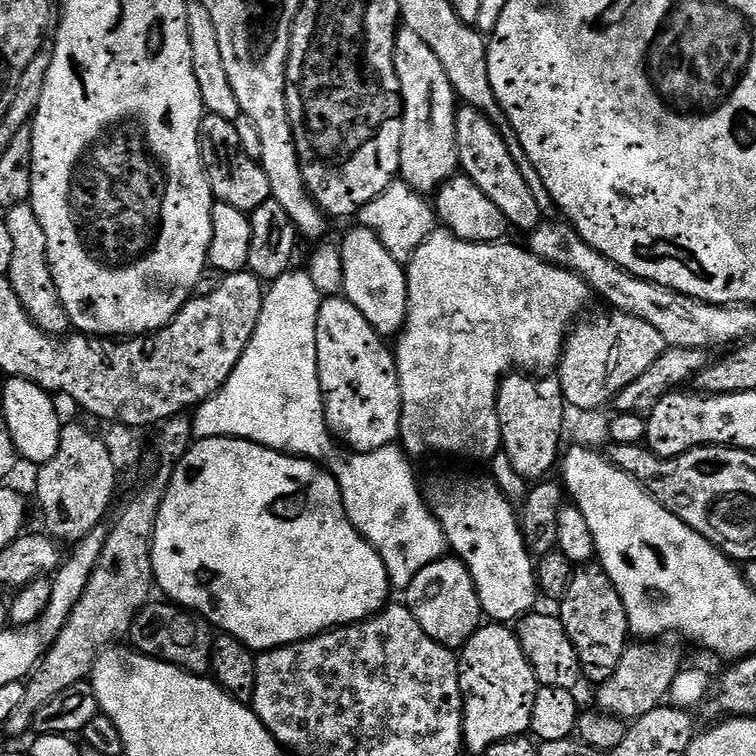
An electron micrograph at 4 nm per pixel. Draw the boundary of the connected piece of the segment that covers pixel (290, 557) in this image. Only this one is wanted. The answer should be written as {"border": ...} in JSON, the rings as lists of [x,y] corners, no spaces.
{"border":[[[214,437],[209,440],[197,439],[188,453],[172,468],[172,477],[164,495],[162,506],[158,510],[158,522],[152,539],[152,574],[157,589],[165,592],[167,599],[179,604],[190,612],[204,617],[213,629],[238,638],[247,648],[257,653],[267,652],[270,648],[281,648],[287,644],[296,644],[300,640],[309,640],[321,632],[330,632],[333,628],[342,628],[349,624],[358,624],[376,615],[389,603],[390,585],[388,571],[382,558],[361,536],[359,530],[350,522],[344,509],[344,499],[340,487],[328,469],[310,460],[298,456],[288,456],[285,452],[275,452],[261,444],[249,440],[237,440],[234,437]]]}

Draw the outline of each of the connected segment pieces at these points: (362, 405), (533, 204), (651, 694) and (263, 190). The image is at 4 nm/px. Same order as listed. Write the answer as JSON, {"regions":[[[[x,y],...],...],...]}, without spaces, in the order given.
{"regions":[[[[343,295],[325,299],[318,310],[316,345],[318,346],[318,378],[324,395],[324,417],[333,436],[341,445],[354,452],[376,452],[395,445],[400,438],[400,379],[393,349],[386,345],[385,337],[376,333],[374,326]]],[[[457,107],[456,145],[460,159],[459,171],[469,176],[474,186],[478,186],[478,190],[482,190],[482,194],[486,194],[486,198],[490,198],[490,202],[502,210],[513,229],[521,228],[524,234],[533,232],[542,222],[540,207],[530,186],[526,186],[526,178],[522,178],[522,170],[518,170],[518,162],[514,162],[510,150],[506,150],[500,129],[495,128],[491,120],[476,108]]],[[[632,642],[618,662],[618,670],[610,674],[605,684],[595,689],[599,711],[618,716],[625,722],[634,722],[650,710],[661,707],[672,691],[674,678],[682,670],[680,652],[672,642]]],[[[205,115],[200,124],[200,156],[204,160],[204,172],[208,175],[212,195],[219,203],[251,214],[258,210],[258,206],[272,199],[270,178],[266,178],[260,162],[242,150],[242,141],[238,139],[238,130],[233,121]]]]}

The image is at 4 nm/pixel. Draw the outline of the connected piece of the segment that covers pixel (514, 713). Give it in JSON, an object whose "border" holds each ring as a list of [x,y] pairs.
{"border":[[[485,623],[464,643],[458,659],[460,692],[464,695],[463,747],[484,754],[498,742],[525,735],[532,727],[538,685],[515,631],[503,623]]]}

